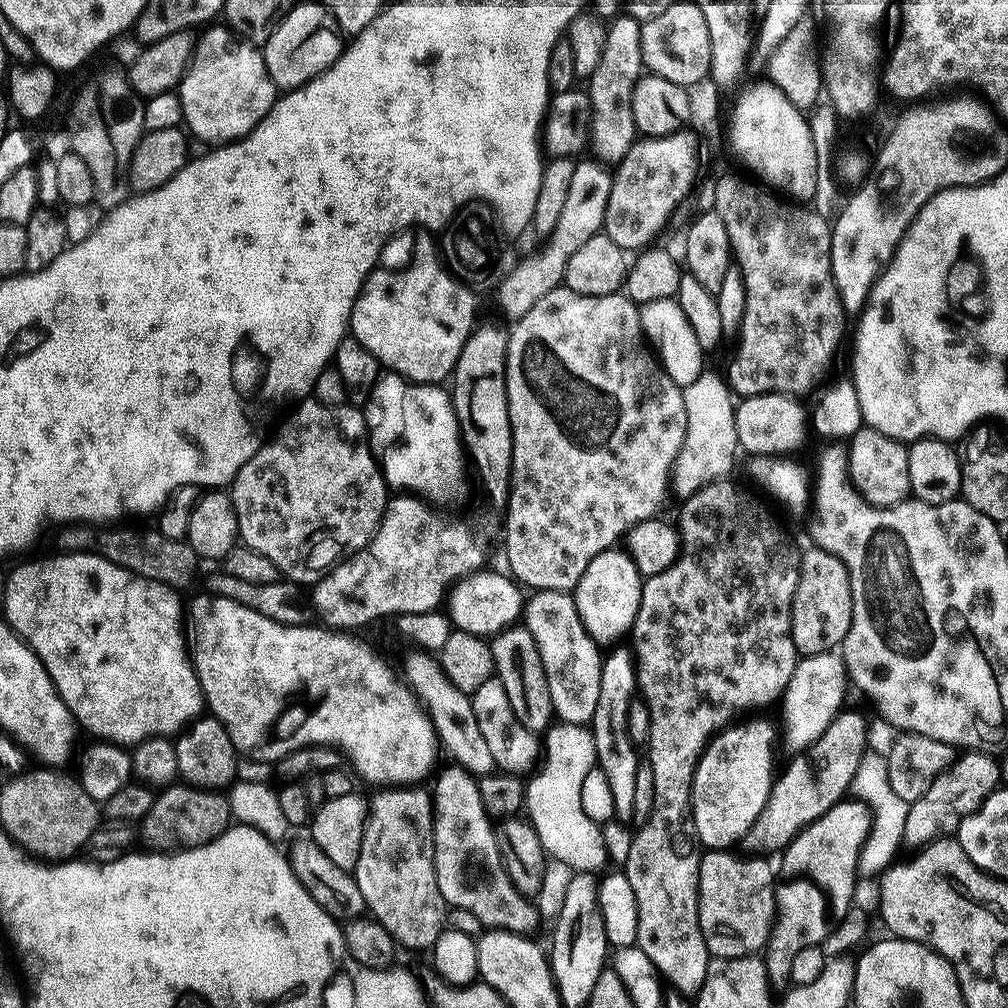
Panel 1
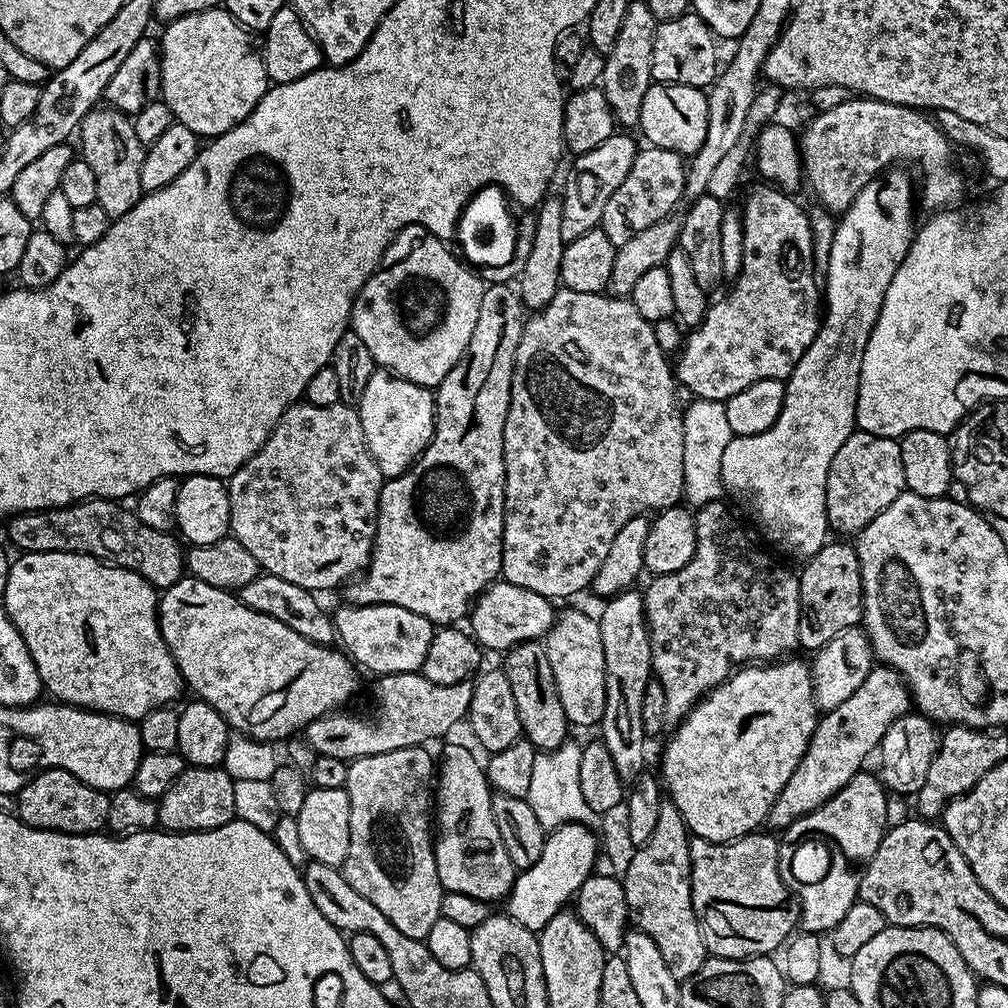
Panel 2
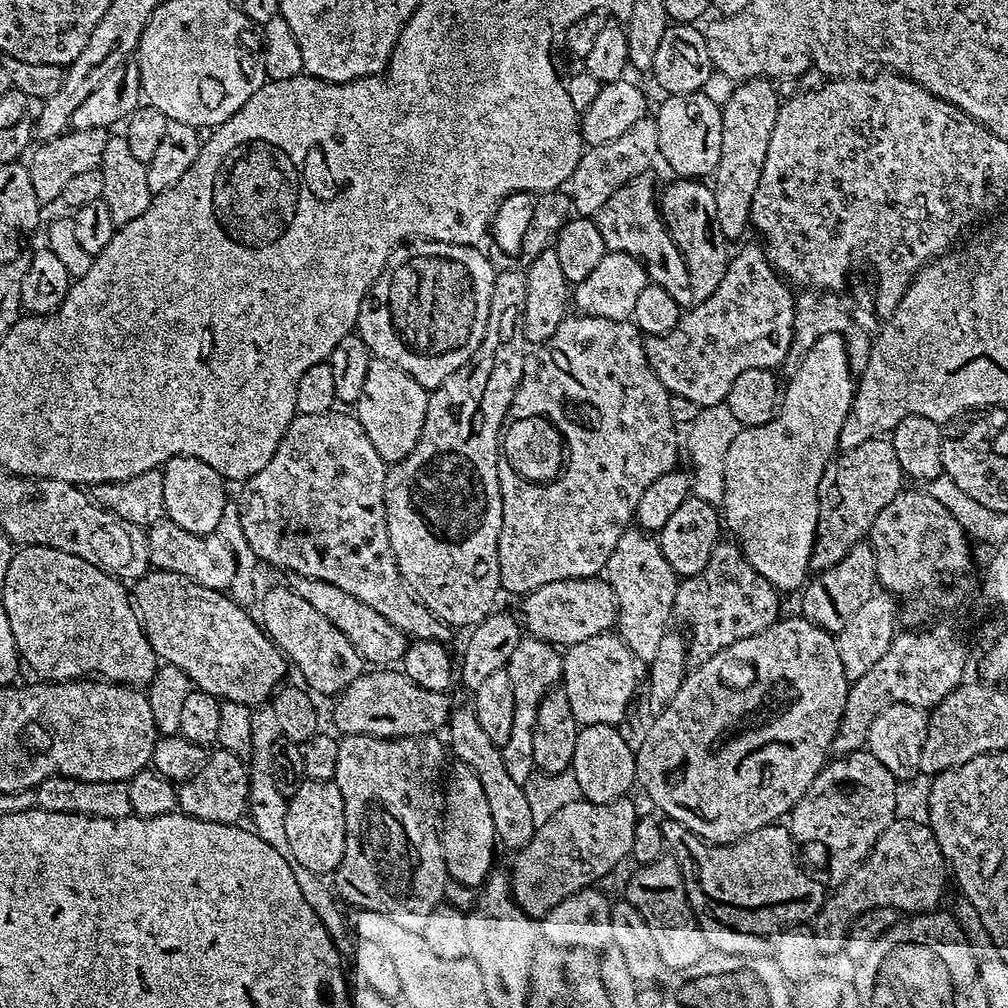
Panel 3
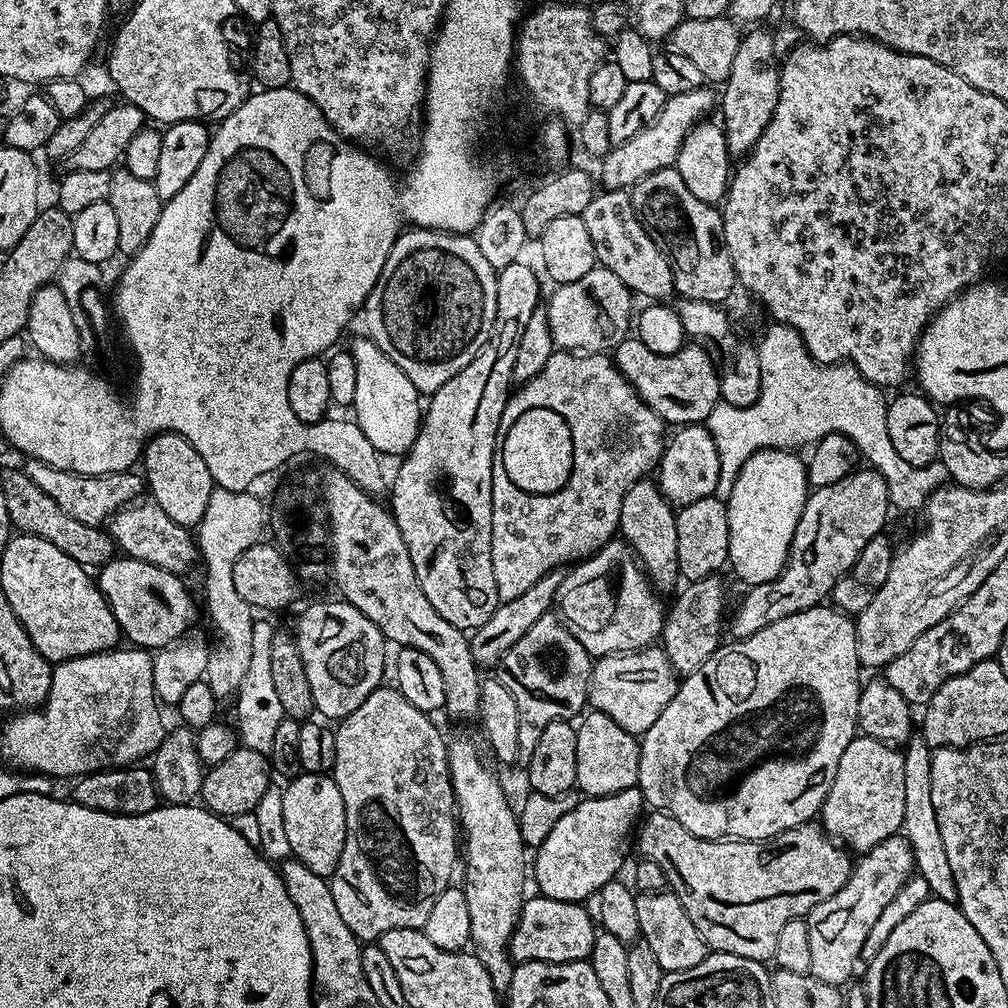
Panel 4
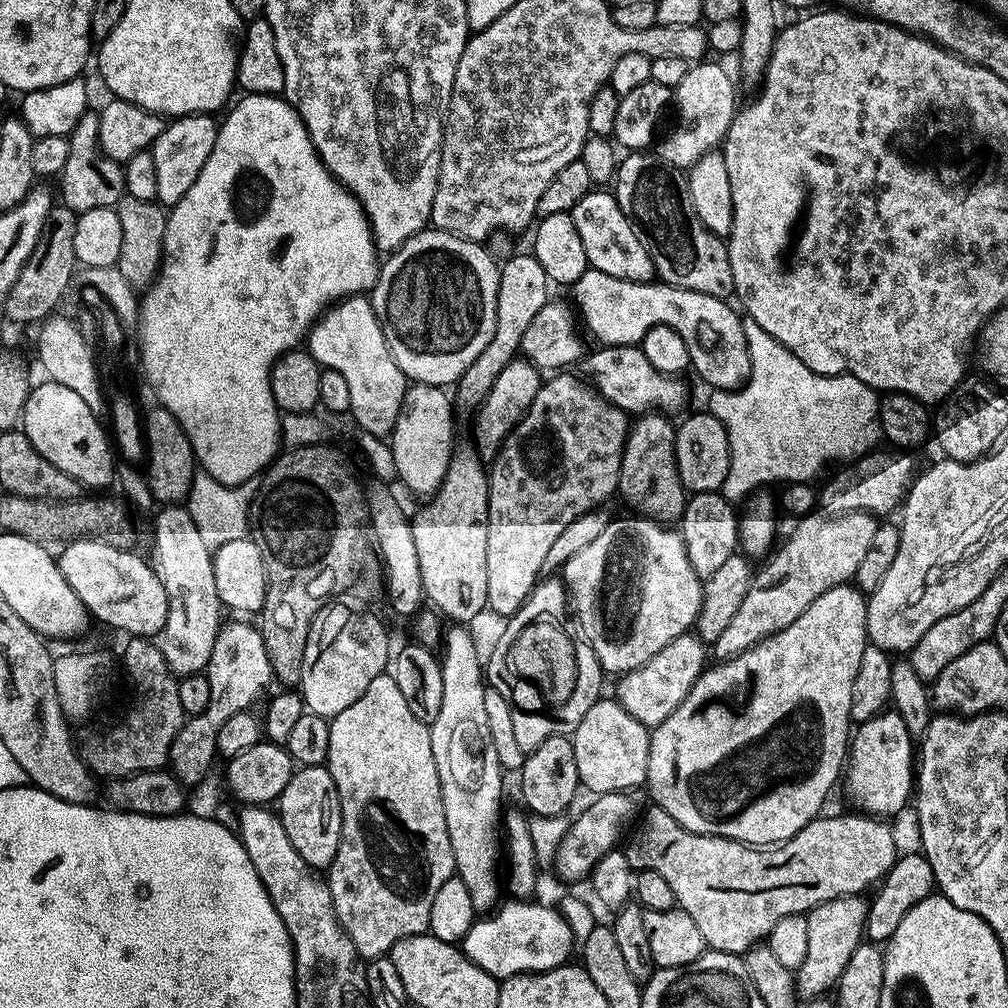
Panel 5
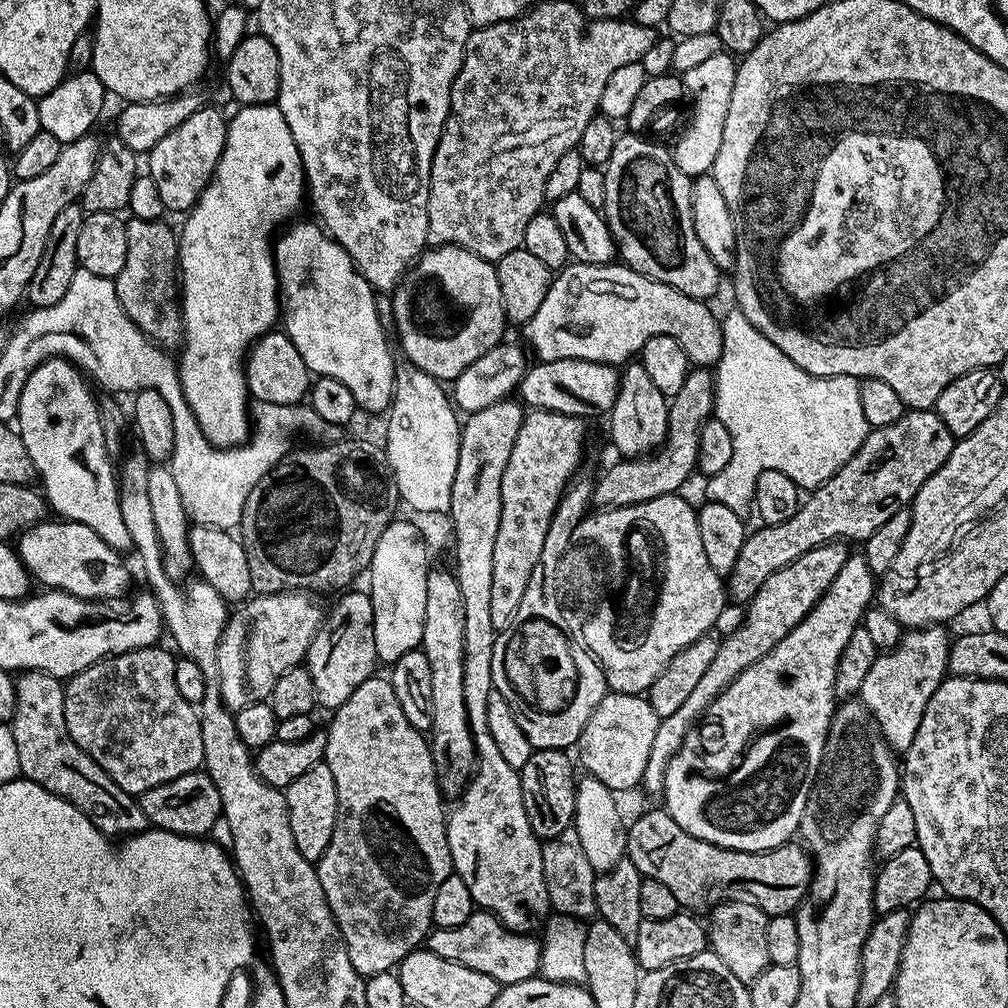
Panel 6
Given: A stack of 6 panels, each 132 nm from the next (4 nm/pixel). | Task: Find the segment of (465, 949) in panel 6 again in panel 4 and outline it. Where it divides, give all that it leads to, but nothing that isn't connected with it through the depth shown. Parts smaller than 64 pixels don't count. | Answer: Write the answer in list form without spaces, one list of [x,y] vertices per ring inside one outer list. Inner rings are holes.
[[[541,894],[529,895],[524,901],[512,941],[508,943],[508,951],[513,961],[525,964],[531,960],[538,962],[574,962],[575,960],[588,960],[592,955],[592,947],[596,941],[597,925],[593,923],[583,903],[574,901],[556,901],[554,898]]]

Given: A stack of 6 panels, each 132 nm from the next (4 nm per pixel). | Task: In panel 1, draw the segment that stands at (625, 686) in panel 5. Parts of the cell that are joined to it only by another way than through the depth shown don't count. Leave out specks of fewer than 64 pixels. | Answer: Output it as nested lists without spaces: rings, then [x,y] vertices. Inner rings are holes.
[[[539,589],[531,595],[524,602],[522,624],[534,634],[534,642],[538,642],[538,654],[542,654],[542,666],[550,686],[553,713],[565,724],[587,725],[598,706],[601,649],[586,630],[575,599],[569,593]]]

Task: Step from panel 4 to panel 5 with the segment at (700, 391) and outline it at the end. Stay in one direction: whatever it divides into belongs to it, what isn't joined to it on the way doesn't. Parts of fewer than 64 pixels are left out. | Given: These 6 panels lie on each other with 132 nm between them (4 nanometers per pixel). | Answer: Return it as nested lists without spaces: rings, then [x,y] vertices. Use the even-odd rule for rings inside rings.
[[[605,344],[595,349],[597,352],[589,351],[583,357],[582,367],[584,366],[583,375],[587,383],[596,389],[596,393],[604,400],[609,400],[614,406],[618,406],[629,414],[643,414],[646,412],[659,412],[661,414],[673,414],[688,400],[688,388],[683,384],[680,376],[667,376],[654,366],[642,354],[642,350],[635,344]]]

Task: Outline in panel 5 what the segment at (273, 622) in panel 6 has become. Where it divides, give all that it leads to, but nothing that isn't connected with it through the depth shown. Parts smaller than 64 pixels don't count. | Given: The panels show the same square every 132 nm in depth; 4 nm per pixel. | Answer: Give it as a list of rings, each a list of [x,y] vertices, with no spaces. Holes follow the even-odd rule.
[[[232,618],[229,622],[221,623],[218,638],[214,638],[214,650],[210,654],[210,662],[206,669],[206,675],[210,682],[210,702],[206,706],[206,710],[202,710],[202,714],[197,716],[188,716],[184,724],[178,730],[178,734],[174,738],[174,742],[170,746],[170,754],[168,755],[168,764],[173,776],[184,783],[185,786],[192,784],[200,784],[208,776],[208,771],[212,768],[212,762],[218,758],[216,743],[218,742],[218,730],[222,730],[222,726],[230,717],[239,712],[249,711],[253,707],[252,703],[263,694],[268,688],[268,683],[273,683],[272,667],[270,666],[270,658],[268,651],[262,640],[262,634],[259,627],[255,623],[247,624],[247,619]]]

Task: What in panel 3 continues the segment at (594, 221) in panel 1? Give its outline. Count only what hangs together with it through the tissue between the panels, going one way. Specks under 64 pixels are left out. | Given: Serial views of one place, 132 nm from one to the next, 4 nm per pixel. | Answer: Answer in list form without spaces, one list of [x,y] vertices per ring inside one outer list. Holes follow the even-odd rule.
[[[651,115],[634,122],[634,126],[630,126],[626,134],[614,138],[614,142],[602,142],[585,147],[578,166],[566,185],[572,197],[575,215],[595,217],[596,212],[602,210],[606,198],[610,198],[610,194],[614,194],[618,186],[630,182],[630,178],[641,175],[642,169],[648,170],[652,163],[657,163],[659,154],[658,126]]]

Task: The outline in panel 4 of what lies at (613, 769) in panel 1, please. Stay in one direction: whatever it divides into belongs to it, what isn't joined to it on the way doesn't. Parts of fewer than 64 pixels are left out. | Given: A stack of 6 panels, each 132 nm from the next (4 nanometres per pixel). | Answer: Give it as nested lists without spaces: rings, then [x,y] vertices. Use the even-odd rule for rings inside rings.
[[[652,478],[634,482],[634,486],[630,486],[630,490],[626,490],[626,498],[622,498],[619,535],[624,543],[632,547],[632,551],[635,552],[640,567],[644,569],[644,575],[648,577],[652,587],[661,593],[668,591],[671,593],[677,587],[676,580],[681,579],[678,566],[676,514],[677,509],[663,496],[660,487]]]

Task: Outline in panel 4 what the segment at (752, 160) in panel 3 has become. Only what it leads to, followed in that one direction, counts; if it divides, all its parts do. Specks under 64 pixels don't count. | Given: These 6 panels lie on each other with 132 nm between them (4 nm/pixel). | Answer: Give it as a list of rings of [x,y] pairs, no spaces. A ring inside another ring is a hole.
[[[764,26],[753,27],[741,35],[738,54],[734,54],[734,62],[730,62],[730,74],[722,84],[724,97],[718,100],[718,112],[720,108],[724,115],[722,127],[729,157],[747,157],[758,138],[762,138],[762,130],[766,130],[778,106],[781,67],[781,61],[776,61],[776,40]]]

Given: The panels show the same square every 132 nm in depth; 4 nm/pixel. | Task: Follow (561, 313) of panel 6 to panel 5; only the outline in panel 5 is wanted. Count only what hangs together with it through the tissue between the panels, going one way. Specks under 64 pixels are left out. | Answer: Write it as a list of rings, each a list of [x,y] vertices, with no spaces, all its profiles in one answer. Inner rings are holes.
[[[589,267],[582,278],[571,285],[570,292],[576,299],[574,308],[579,323],[584,323],[585,330],[597,340],[597,345],[639,345],[646,330],[653,326],[670,326],[682,334],[682,342],[686,342],[690,350],[691,371],[696,371],[709,384],[709,389],[735,390],[743,388],[748,381],[752,363],[744,333],[744,320],[735,307],[731,308],[728,300],[719,300],[710,294],[698,294],[694,290],[663,282],[626,282]]]

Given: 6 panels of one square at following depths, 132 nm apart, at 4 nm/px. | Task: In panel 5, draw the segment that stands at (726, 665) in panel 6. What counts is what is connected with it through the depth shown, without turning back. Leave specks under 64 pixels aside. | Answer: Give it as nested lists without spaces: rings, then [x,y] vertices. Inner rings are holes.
[[[847,512],[841,516],[816,515],[799,517],[788,541],[767,557],[768,564],[761,568],[759,565],[750,590],[746,590],[746,598],[742,598],[742,606],[738,606],[726,630],[718,634],[714,645],[717,661],[734,658],[758,642],[786,630],[790,622],[802,618],[814,598],[822,598],[826,590],[834,590],[834,586],[849,583],[855,577],[858,562],[862,562],[874,538],[877,517],[871,512]]]

